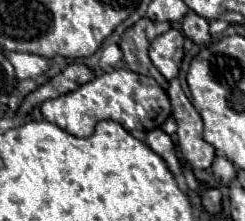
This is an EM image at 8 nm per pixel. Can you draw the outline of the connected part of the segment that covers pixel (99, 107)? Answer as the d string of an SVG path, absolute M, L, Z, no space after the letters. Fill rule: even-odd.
M113 69L109 73L95 77L93 81L81 85L79 89L71 93L43 101L41 115L75 137L87 137L93 133L95 125L103 119L117 121L129 131L131 129L137 129L137 131L157 129L171 115L171 105L169 105L167 91L159 87L155 79L133 73L131 69Z

